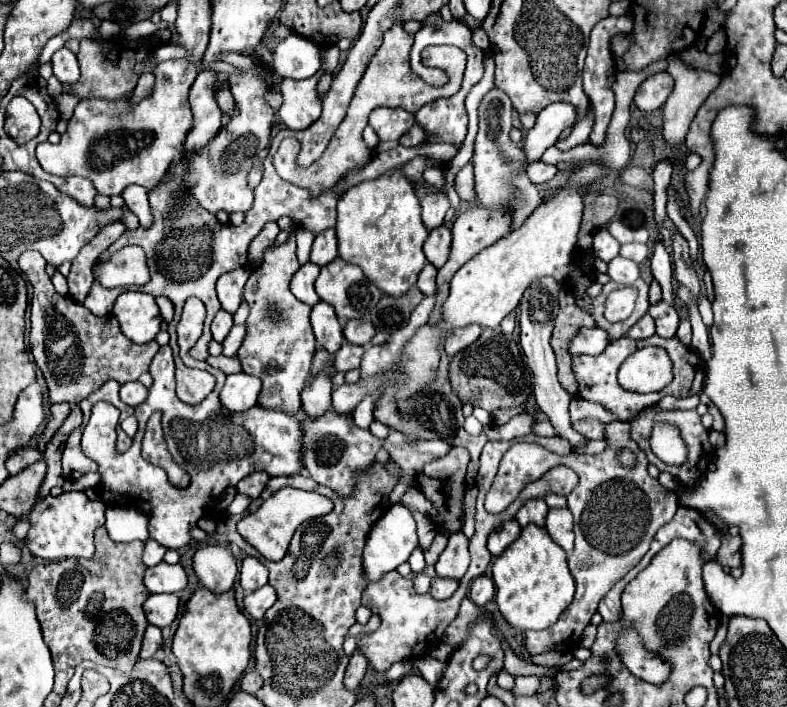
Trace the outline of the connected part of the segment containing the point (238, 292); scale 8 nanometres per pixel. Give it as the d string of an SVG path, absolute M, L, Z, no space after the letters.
M246 267L238 269L238 271L230 271L224 273L218 283L216 283L216 291L218 291L218 299L222 303L222 309L228 313L236 313L238 305L242 303L242 289L246 279L250 277L250 271Z

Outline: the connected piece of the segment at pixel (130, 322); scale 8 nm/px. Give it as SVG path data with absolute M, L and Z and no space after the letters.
M126 291L114 303L114 317L122 333L134 343L148 343L160 331L162 315L152 295L142 291Z

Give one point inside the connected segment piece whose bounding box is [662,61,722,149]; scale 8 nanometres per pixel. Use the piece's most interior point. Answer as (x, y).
(692, 87)

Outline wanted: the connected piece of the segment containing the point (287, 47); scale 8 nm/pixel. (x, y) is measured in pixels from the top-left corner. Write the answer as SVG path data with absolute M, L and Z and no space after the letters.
M298 33L286 37L274 49L274 69L280 77L308 79L320 65L320 47Z

